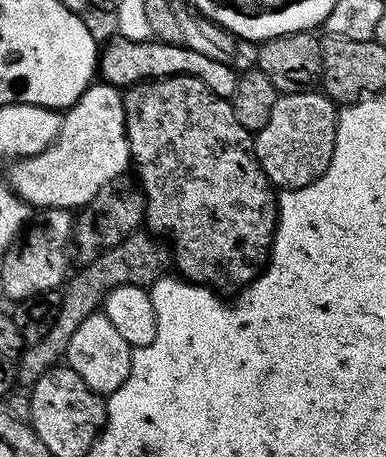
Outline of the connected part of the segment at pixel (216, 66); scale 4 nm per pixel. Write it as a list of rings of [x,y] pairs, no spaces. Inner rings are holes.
[[[120,40],[119,43],[100,54],[100,61],[97,65],[102,80],[111,83],[121,89],[128,86],[135,86],[136,83],[149,81],[151,79],[167,78],[171,75],[188,74],[203,80],[203,84],[211,92],[217,93],[223,99],[234,98],[239,78],[224,60],[211,58],[201,51],[189,49],[186,45],[171,45],[158,41],[144,41],[141,43],[131,40]]]

